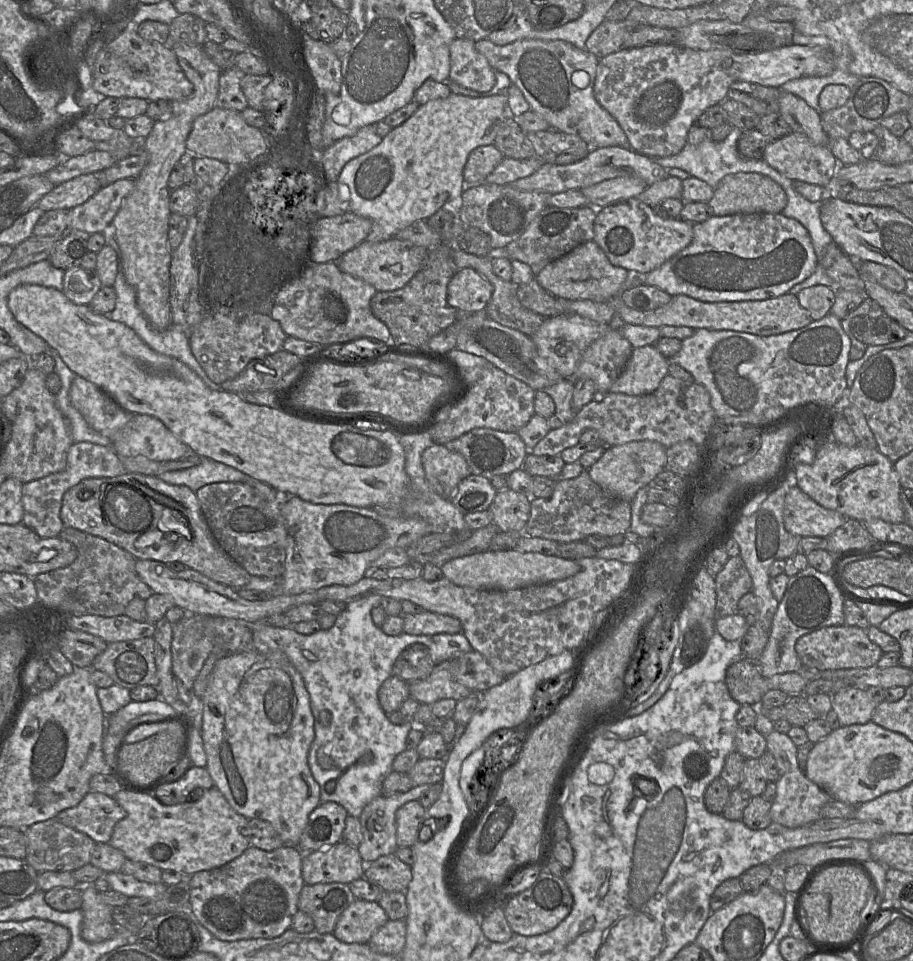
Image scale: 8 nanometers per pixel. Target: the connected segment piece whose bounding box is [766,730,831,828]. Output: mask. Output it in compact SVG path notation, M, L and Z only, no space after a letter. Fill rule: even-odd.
M777 731L766 736L767 751L775 758L780 777L776 782L777 793L771 807L772 822L787 828L798 828L822 819L822 808L831 800L830 795L809 780L801 770L797 760L798 747L789 735Z

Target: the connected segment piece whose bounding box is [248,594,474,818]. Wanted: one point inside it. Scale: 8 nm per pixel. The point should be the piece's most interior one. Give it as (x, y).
(343, 667)

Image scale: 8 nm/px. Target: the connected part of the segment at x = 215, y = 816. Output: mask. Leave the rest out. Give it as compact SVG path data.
M215 786L205 790L198 800L174 805L162 804L154 794L134 793L123 788L114 799L126 811L126 817L114 826L109 844L120 850L129 860L151 864L161 870L193 875L234 860L250 846L249 838L241 833L241 828L247 827L250 819L237 813Z

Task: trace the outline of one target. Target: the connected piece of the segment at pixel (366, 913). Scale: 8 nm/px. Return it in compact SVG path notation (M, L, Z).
M356 899L341 913L332 934L344 943L367 944L388 920L377 901Z

